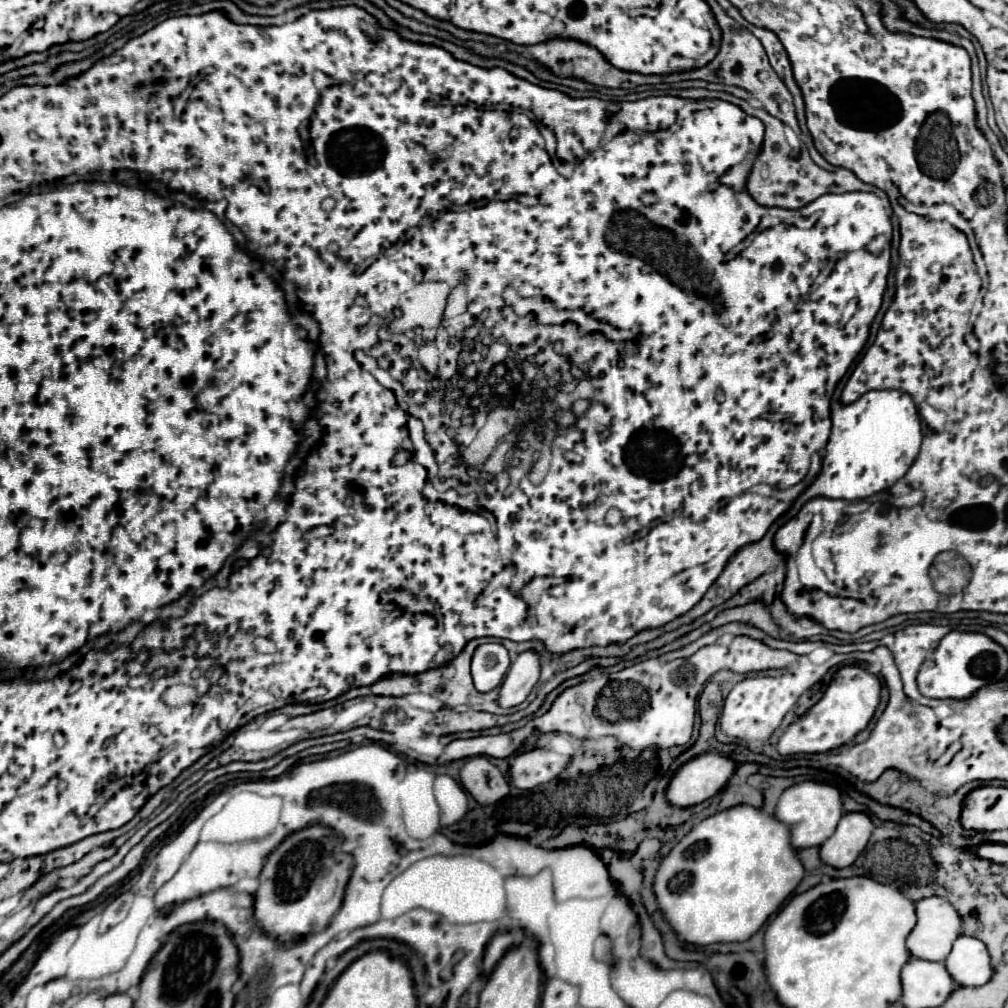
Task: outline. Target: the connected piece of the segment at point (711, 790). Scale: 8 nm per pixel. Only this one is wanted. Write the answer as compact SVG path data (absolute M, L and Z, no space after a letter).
M709 751L709 755L697 755L685 763L667 787L667 799L677 807L691 807L715 797L727 779L733 775L735 763Z

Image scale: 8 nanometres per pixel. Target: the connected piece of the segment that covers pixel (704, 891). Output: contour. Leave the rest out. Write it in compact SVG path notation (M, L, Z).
M737 805L737 807L731 807L731 809L725 809L725 811L719 811L707 819L703 819L699 825L695 825L673 849L669 855L663 857L659 869L657 869L657 875L655 875L655 885L653 885L653 891L655 891L655 897L657 897L657 903L659 903L659 909L663 911L665 919L669 921L669 925L675 929L675 933L689 941L689 943L695 943L695 945L711 945L711 943L731 943L731 941L745 941L749 939L755 931L759 931L759 927L769 919L769 915L773 915L781 905L783 901L793 893L793 889L799 885L799 881L803 879L803 865L797 857L797 851L793 851L793 845L789 843L789 827L785 827L785 823L781 823L775 815L767 815L763 813L761 809L757 807L751 807L751 805Z

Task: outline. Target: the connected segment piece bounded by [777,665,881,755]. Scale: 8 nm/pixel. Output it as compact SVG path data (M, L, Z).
M857 665L841 667L827 685L823 697L805 715L793 721L787 733L781 735L777 751L781 755L793 755L793 753L823 753L841 747L843 743L851 741L861 729L867 727L879 705L879 691L881 691L879 679L867 669Z

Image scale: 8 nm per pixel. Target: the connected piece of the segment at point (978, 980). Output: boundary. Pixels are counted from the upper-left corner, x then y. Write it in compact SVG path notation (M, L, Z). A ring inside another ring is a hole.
M957 937L949 957L945 959L945 967L951 977L963 987L979 987L989 983L993 977L991 955L985 943L977 937Z

